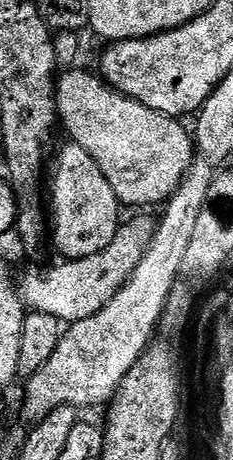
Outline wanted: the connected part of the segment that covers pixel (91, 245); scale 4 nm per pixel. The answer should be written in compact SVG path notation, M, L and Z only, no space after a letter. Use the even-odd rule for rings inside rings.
M67 143L56 157L54 154L53 164L49 169L49 189L50 185L49 225L53 230L53 237L55 233L55 245L59 248L60 258L76 261L85 259L85 255L97 255L97 251L105 251L105 247L113 243L113 235L117 235L121 224L121 202L117 199L113 187L109 187L109 179L105 179L101 167L97 167L93 155L89 155L89 151L85 151L80 145Z

